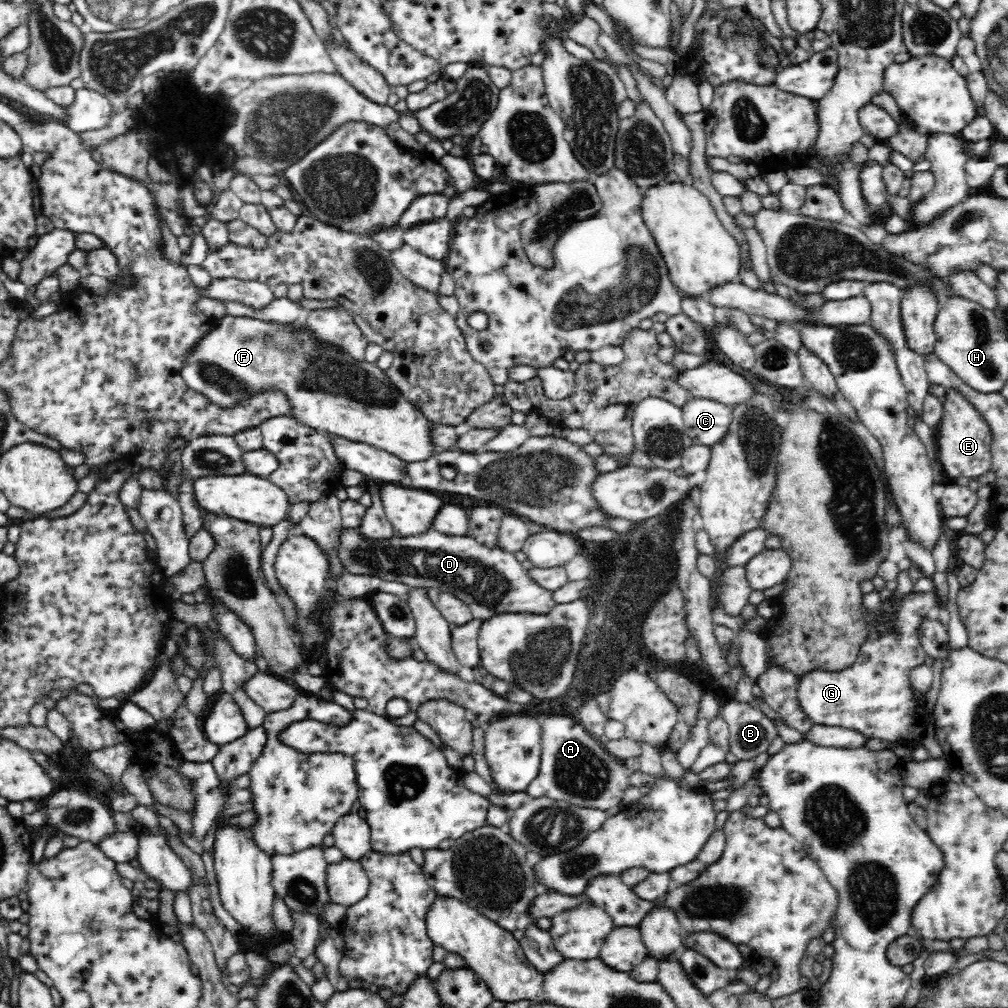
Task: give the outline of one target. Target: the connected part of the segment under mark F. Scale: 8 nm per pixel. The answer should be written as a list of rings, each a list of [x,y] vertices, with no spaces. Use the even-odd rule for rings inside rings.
[[[219,317],[216,328],[204,333],[185,356],[180,374],[188,388],[207,396],[220,409],[277,388],[289,398],[292,417],[308,428],[370,444],[407,463],[436,453],[429,437],[432,423],[401,396],[385,371],[314,339],[301,322]]]

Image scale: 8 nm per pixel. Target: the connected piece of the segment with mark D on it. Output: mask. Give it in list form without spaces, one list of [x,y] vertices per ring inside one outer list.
[[[357,530],[340,532],[340,544],[338,544],[338,557],[344,563],[345,572],[352,574],[371,574],[384,581],[398,581],[410,587],[428,588],[446,591],[459,598],[463,604],[470,607],[474,619],[486,621],[497,614],[502,613],[548,613],[554,608],[552,600],[553,591],[542,588],[531,579],[528,571],[521,565],[515,553],[506,552],[498,547],[488,547],[480,544],[476,539],[466,536],[452,536],[428,530],[418,536],[401,536],[372,540],[366,538]]]

